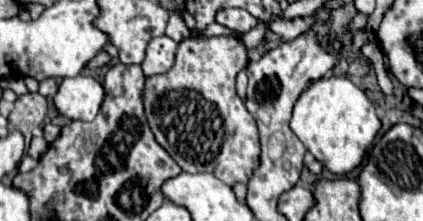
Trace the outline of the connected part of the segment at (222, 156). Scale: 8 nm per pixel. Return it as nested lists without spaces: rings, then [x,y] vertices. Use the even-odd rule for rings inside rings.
[[[196,36],[186,38],[178,44],[174,66],[156,76],[148,76],[144,84],[144,114],[148,116],[148,124],[156,142],[176,160],[176,164],[184,172],[210,172],[220,178],[224,184],[234,186],[238,182],[248,182],[252,172],[260,164],[260,142],[258,142],[258,128],[250,112],[246,110],[244,102],[238,98],[234,82],[236,74],[246,68],[248,52],[238,38],[228,36]]]

